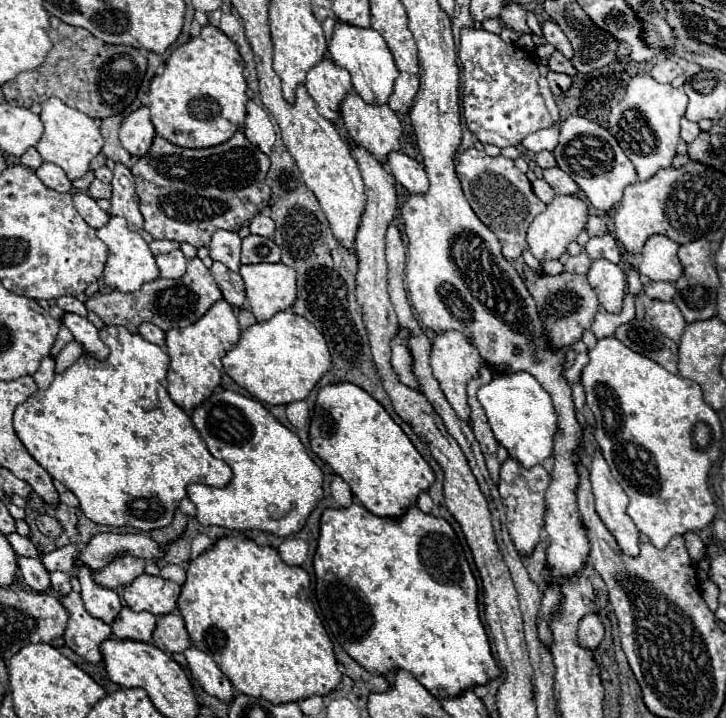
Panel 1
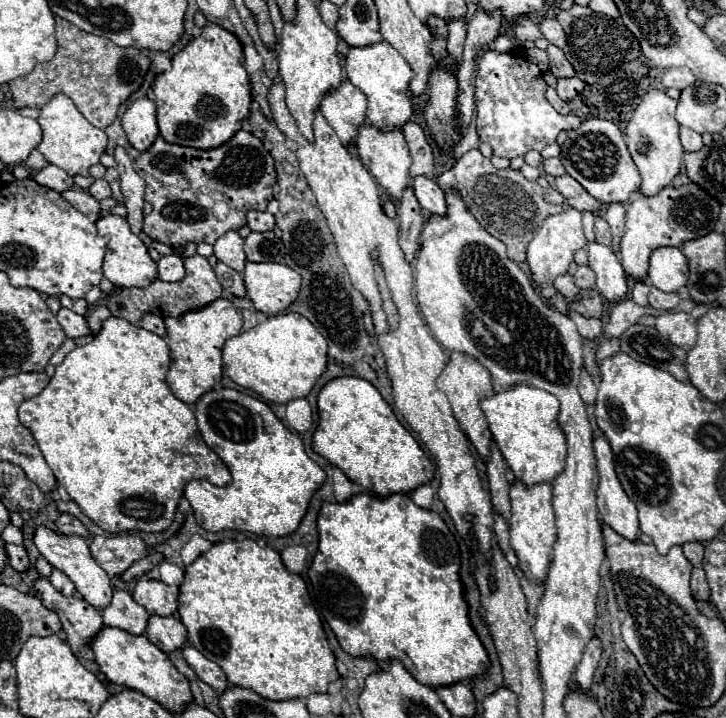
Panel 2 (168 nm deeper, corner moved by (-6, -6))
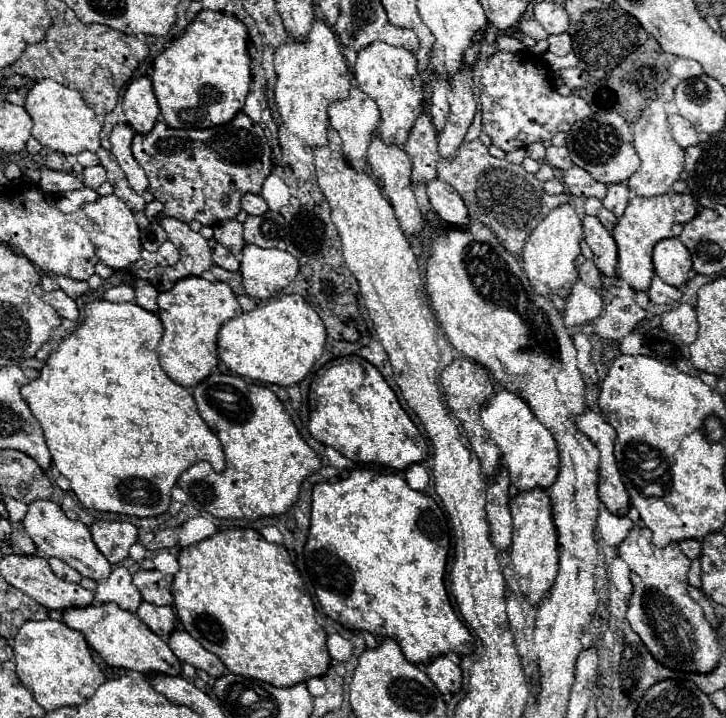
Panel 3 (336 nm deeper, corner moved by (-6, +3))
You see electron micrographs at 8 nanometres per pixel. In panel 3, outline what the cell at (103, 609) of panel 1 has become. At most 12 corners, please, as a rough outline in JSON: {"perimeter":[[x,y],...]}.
{"perimeter":[[49,499],[29,505],[25,529],[43,557],[103,581],[109,561],[89,529]]}

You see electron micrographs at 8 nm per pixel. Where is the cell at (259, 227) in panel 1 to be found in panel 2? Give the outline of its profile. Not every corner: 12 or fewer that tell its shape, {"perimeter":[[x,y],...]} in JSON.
{"perimeter":[[247,212],[247,226],[255,232],[273,230],[269,212]]}

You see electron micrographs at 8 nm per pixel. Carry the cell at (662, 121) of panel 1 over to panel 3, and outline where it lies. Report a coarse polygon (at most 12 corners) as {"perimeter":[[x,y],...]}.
{"perimeter":[[649,99],[633,123],[637,195],[667,193],[685,149],[669,133],[667,101]]}

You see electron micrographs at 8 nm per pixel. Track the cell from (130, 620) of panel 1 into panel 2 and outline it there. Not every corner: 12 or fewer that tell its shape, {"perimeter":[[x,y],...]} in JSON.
{"perimeter":[[125,590],[101,610],[105,626],[131,634],[147,628],[147,610]]}

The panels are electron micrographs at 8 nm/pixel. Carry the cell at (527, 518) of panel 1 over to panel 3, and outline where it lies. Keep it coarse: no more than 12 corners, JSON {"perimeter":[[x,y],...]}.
{"perimeter":[[545,487],[511,497],[511,557],[539,603],[559,569]]}

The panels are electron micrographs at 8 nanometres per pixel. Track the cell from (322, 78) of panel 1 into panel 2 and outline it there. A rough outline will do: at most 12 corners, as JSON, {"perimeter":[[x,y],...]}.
{"perimeter":[[345,80],[319,110],[339,140],[355,144],[367,96]]}

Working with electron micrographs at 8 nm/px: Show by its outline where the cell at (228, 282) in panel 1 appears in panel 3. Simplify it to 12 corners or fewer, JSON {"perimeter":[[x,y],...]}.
{"perimeter":[[221,245],[213,251],[217,267],[239,271],[239,257]]}

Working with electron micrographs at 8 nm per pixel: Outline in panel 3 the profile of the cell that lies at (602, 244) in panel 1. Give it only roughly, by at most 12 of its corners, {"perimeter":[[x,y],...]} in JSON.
{"perimeter":[[609,185],[603,207],[615,217],[625,213],[629,191]]}

